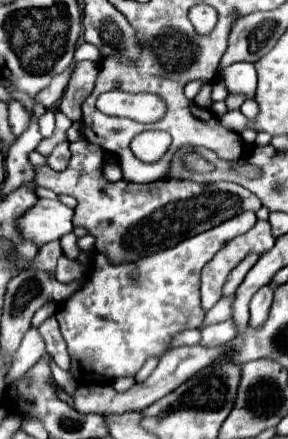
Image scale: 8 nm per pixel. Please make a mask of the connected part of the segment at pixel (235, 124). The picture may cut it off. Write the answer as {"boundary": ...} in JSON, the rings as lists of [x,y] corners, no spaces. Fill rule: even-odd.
{"boundary":[[[227,112],[227,114],[219,116],[219,124],[223,128],[229,128],[233,132],[239,132],[241,130],[241,124],[247,126],[247,120],[245,120],[245,116],[241,112]]]}

